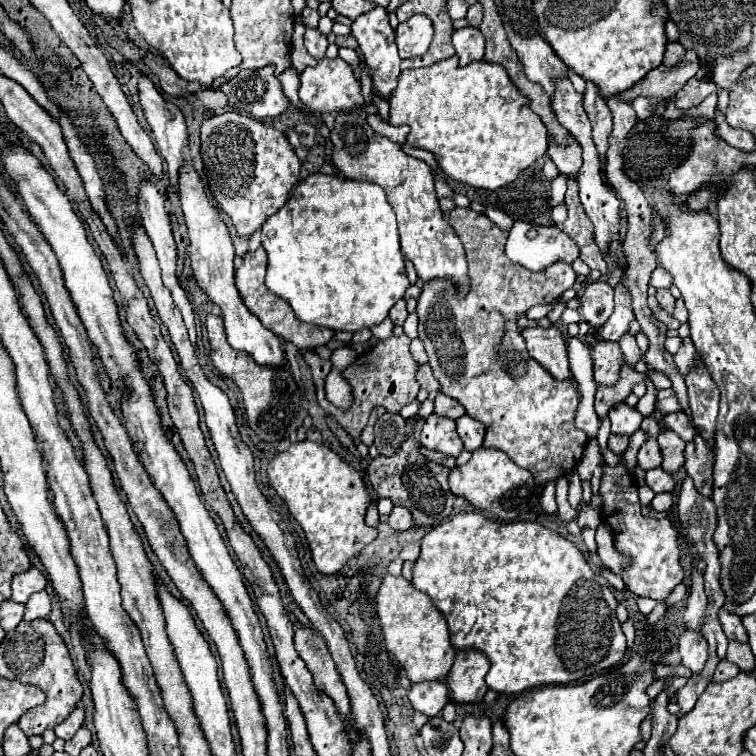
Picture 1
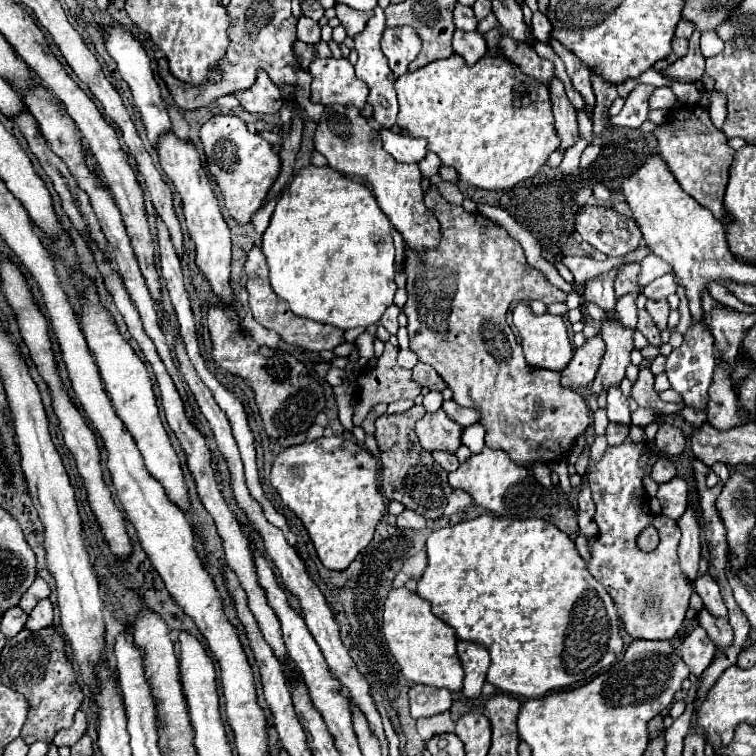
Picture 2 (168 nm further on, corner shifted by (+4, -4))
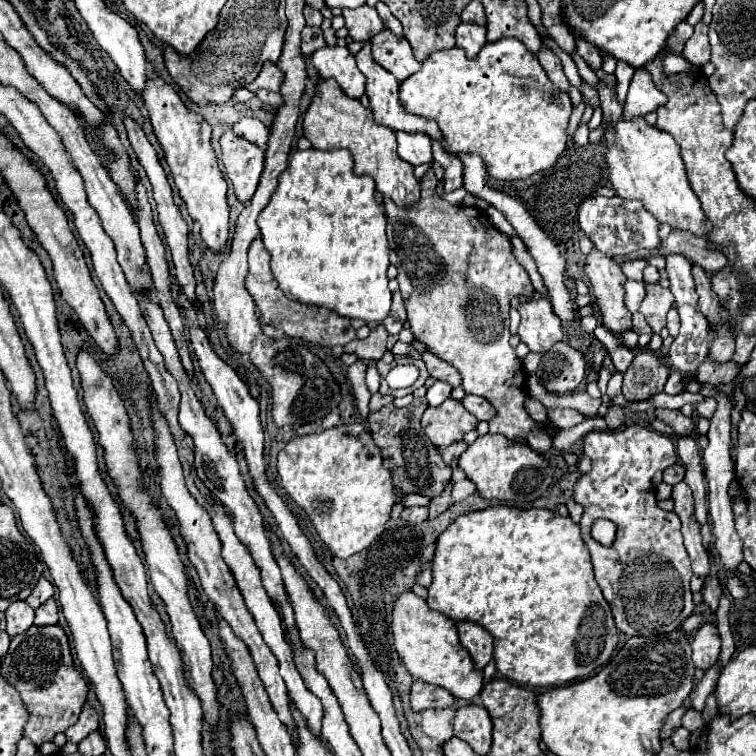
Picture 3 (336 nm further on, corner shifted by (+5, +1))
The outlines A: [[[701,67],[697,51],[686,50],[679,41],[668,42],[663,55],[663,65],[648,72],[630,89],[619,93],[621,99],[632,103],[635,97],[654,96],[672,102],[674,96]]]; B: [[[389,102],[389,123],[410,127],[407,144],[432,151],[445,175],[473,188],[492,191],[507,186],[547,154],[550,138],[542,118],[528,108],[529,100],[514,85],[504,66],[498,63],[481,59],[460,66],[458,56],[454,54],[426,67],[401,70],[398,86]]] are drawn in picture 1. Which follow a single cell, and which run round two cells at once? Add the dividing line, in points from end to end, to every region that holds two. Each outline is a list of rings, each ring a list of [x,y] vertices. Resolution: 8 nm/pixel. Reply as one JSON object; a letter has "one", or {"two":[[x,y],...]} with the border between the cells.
{"A":{"two":[[687,50],[684,53],[684,57],[677,64],[673,66],[663,65]]},"B":"one"}

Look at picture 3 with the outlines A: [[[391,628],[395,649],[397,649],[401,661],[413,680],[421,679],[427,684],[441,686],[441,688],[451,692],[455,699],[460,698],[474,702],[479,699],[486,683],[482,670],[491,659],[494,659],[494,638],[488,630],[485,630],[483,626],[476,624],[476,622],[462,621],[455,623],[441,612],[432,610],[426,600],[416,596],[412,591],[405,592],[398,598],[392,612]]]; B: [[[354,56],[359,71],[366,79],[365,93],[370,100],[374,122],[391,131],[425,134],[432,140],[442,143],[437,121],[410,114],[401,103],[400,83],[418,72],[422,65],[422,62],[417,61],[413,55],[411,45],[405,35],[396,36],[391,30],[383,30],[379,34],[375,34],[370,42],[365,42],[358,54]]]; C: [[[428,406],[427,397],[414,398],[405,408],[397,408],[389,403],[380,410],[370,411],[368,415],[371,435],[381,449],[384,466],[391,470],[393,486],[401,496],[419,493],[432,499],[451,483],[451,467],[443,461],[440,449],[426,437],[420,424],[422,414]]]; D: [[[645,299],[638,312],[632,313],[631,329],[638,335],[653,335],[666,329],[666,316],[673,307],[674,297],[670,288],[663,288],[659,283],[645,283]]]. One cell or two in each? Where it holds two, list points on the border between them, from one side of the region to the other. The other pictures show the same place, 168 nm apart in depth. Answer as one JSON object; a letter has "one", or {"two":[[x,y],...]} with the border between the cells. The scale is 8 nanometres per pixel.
{"A":{"two":[[456,623],[455,627],[459,642],[467,650],[474,665],[481,671]]},"B":{"two":[[370,42],[371,56],[399,83]]},"C":"one","D":{"two":[[638,312],[642,314],[645,323],[653,333]]}}

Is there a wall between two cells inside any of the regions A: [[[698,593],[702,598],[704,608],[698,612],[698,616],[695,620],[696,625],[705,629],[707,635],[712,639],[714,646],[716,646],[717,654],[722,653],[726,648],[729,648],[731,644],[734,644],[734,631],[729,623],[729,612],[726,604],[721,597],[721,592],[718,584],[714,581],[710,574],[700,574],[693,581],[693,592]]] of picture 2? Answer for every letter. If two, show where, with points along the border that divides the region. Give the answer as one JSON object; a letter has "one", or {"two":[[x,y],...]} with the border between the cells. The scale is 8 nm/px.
{"A":{"two":[[704,608],[716,618],[726,618],[728,620]]}}

